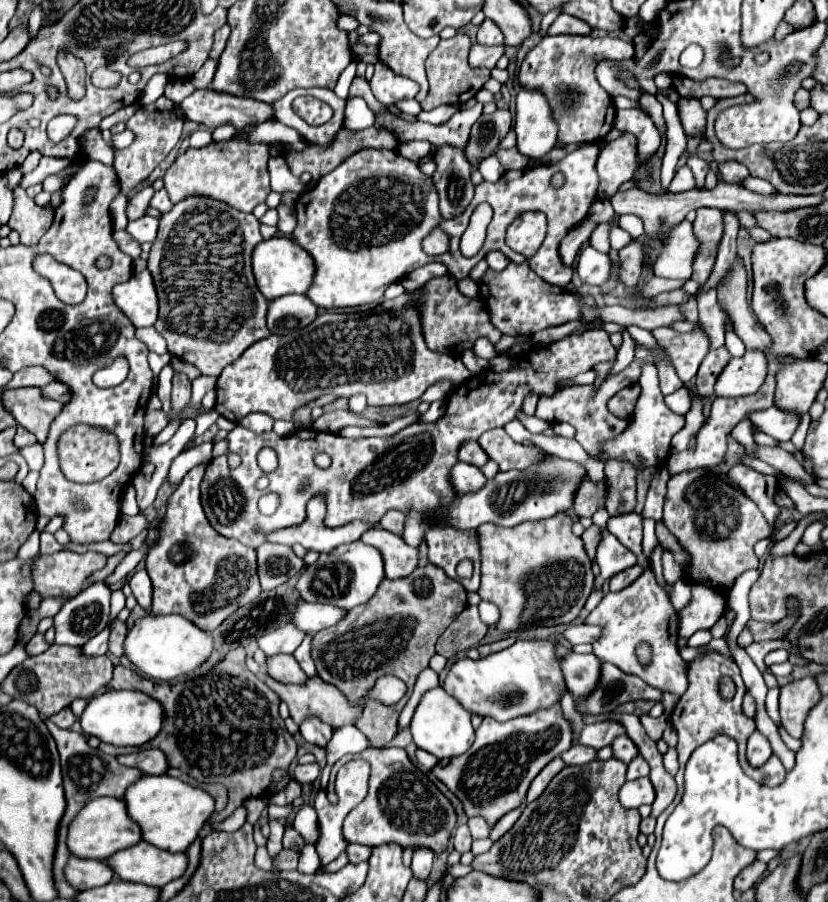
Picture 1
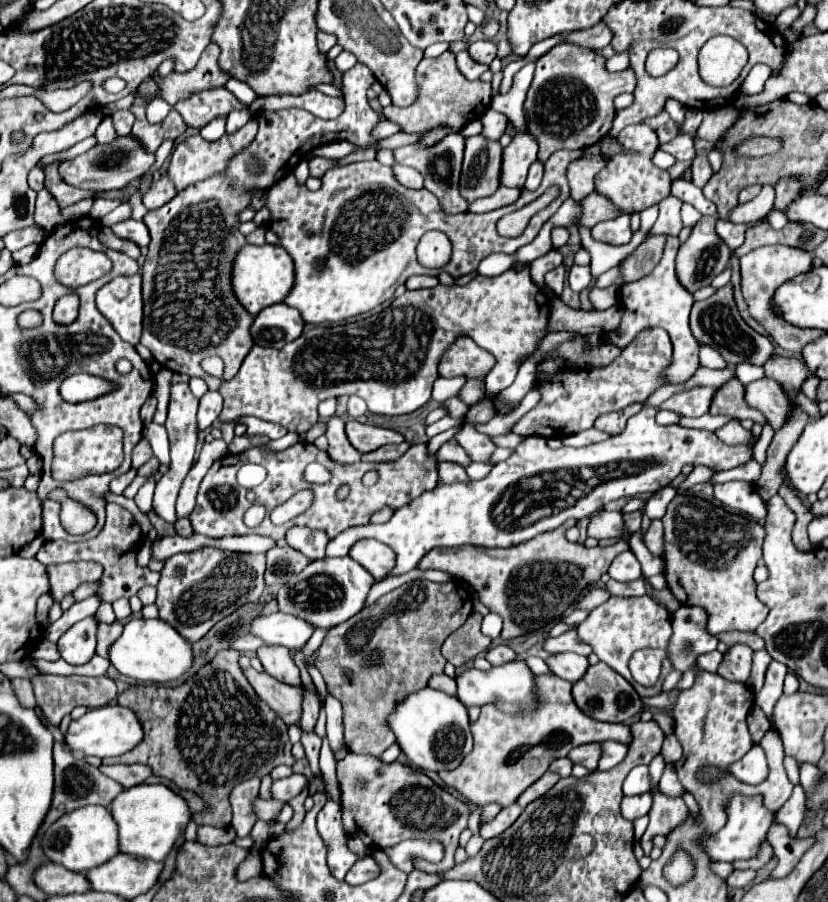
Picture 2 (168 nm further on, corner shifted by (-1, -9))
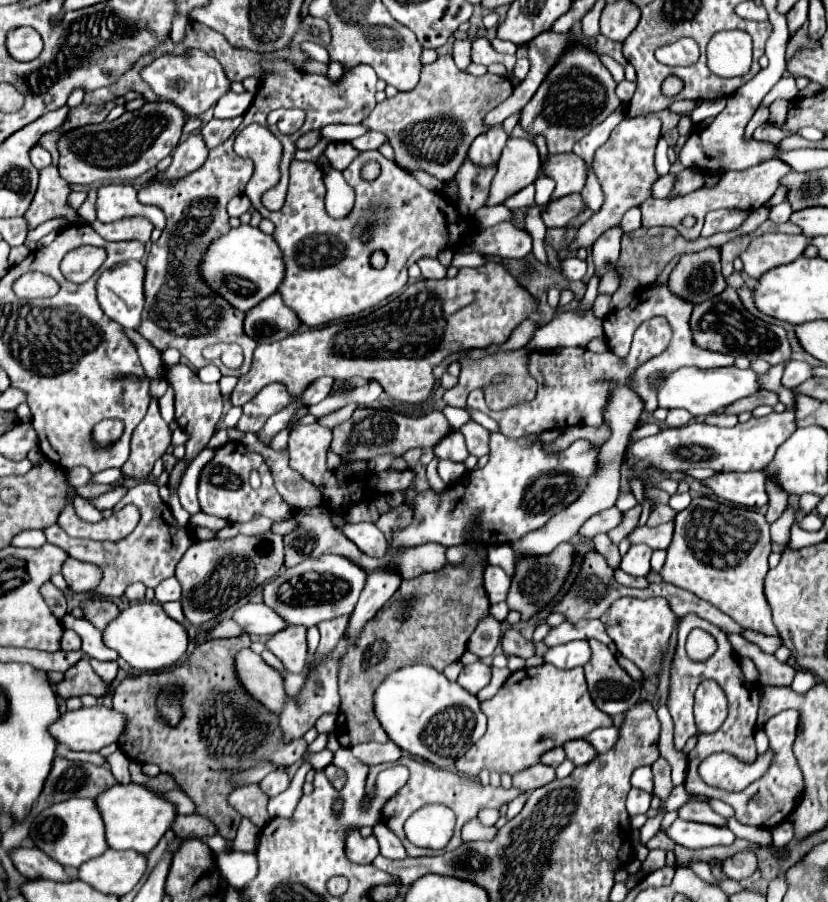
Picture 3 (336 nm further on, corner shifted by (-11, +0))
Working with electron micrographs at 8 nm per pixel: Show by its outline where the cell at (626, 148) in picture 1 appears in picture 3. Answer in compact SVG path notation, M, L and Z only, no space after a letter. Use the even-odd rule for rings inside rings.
M574 153L548 155L544 165L542 165L544 175L546 175L546 169L550 169L550 177L556 181L552 200L570 193L580 193L586 182L586 165Z

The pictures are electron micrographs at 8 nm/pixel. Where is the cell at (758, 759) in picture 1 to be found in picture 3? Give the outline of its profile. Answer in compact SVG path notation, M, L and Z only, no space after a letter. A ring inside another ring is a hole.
M768 749L764 755L758 755L752 765L748 765L728 753L714 753L700 763L700 775L712 787L724 791L742 791L766 773L772 757L774 753Z

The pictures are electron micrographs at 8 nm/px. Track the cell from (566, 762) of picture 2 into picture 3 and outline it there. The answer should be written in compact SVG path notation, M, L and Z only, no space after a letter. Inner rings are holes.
M556 747L556 749L546 751L546 753L540 757L540 763L544 763L544 765L552 765L552 767L558 767L564 759L566 759L566 757L564 757L564 749L562 749L562 747Z

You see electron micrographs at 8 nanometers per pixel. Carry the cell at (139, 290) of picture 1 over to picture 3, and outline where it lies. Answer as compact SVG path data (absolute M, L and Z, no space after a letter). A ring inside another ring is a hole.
M126 261L104 271L96 281L96 293L106 317L136 329L144 305L144 265Z

